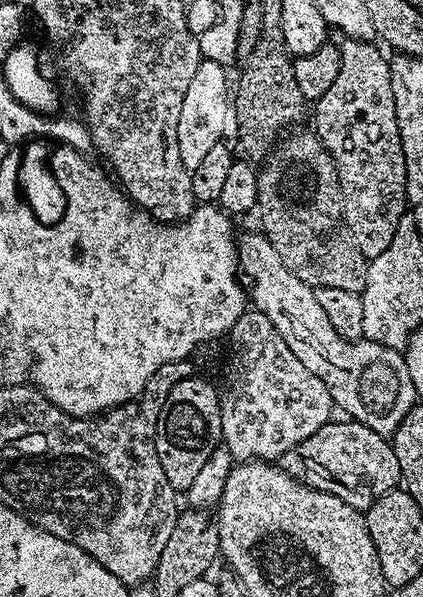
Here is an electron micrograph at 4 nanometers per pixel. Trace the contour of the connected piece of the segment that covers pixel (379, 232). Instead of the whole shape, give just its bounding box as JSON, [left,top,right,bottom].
[312,37,407,259]

